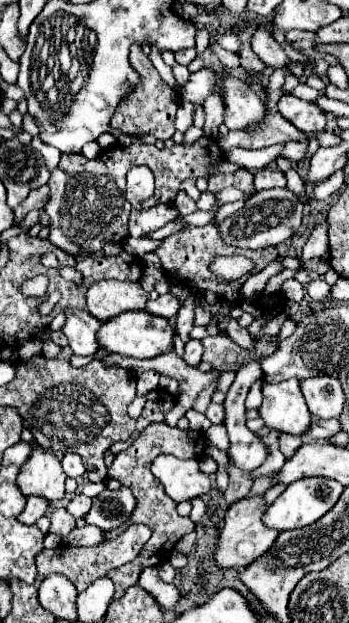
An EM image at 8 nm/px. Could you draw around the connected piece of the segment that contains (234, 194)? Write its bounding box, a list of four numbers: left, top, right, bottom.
[214,188,246,212]

